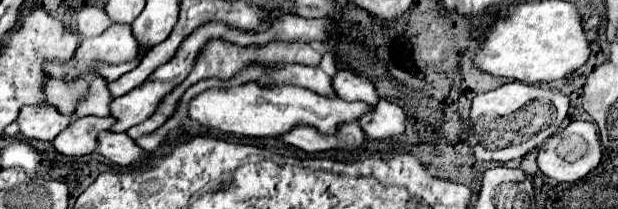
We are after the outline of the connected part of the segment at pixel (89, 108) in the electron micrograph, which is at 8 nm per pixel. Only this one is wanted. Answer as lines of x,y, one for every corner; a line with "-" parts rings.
91,77
91,89
89,93
79,101
77,105
77,115
85,117
85,115
97,115
97,117
107,117
109,115
109,105
111,105
111,97
109,97
109,83
101,81
101,77

